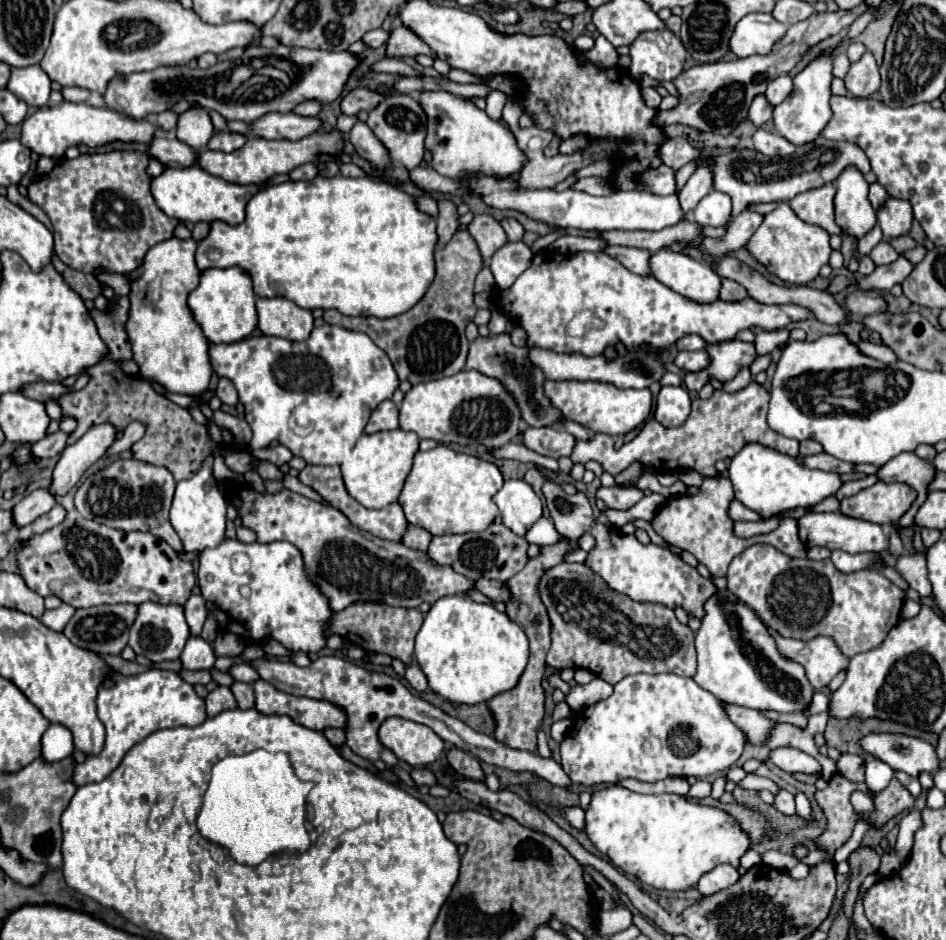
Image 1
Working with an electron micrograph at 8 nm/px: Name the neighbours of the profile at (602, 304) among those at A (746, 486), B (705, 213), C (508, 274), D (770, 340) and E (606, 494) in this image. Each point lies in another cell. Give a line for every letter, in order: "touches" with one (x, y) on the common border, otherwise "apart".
A: apart
B: apart
C: touches (519, 276)
D: touches (776, 330)
E: apart

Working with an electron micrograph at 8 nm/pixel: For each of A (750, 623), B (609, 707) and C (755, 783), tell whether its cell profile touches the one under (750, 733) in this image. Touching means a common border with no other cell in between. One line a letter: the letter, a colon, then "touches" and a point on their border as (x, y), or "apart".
A: touches (742, 706)
B: touches (733, 723)
C: apart

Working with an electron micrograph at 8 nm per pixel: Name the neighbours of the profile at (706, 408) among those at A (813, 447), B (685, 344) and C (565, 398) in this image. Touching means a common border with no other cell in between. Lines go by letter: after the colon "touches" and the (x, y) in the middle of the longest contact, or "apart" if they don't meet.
A: touches (798, 449)
B: apart
C: touches (605, 433)

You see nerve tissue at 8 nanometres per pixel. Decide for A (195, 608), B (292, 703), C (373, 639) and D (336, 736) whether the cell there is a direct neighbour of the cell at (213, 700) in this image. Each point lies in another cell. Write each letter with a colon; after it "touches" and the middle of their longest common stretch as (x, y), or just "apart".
A: apart
B: apart
C: apart
D: apart

